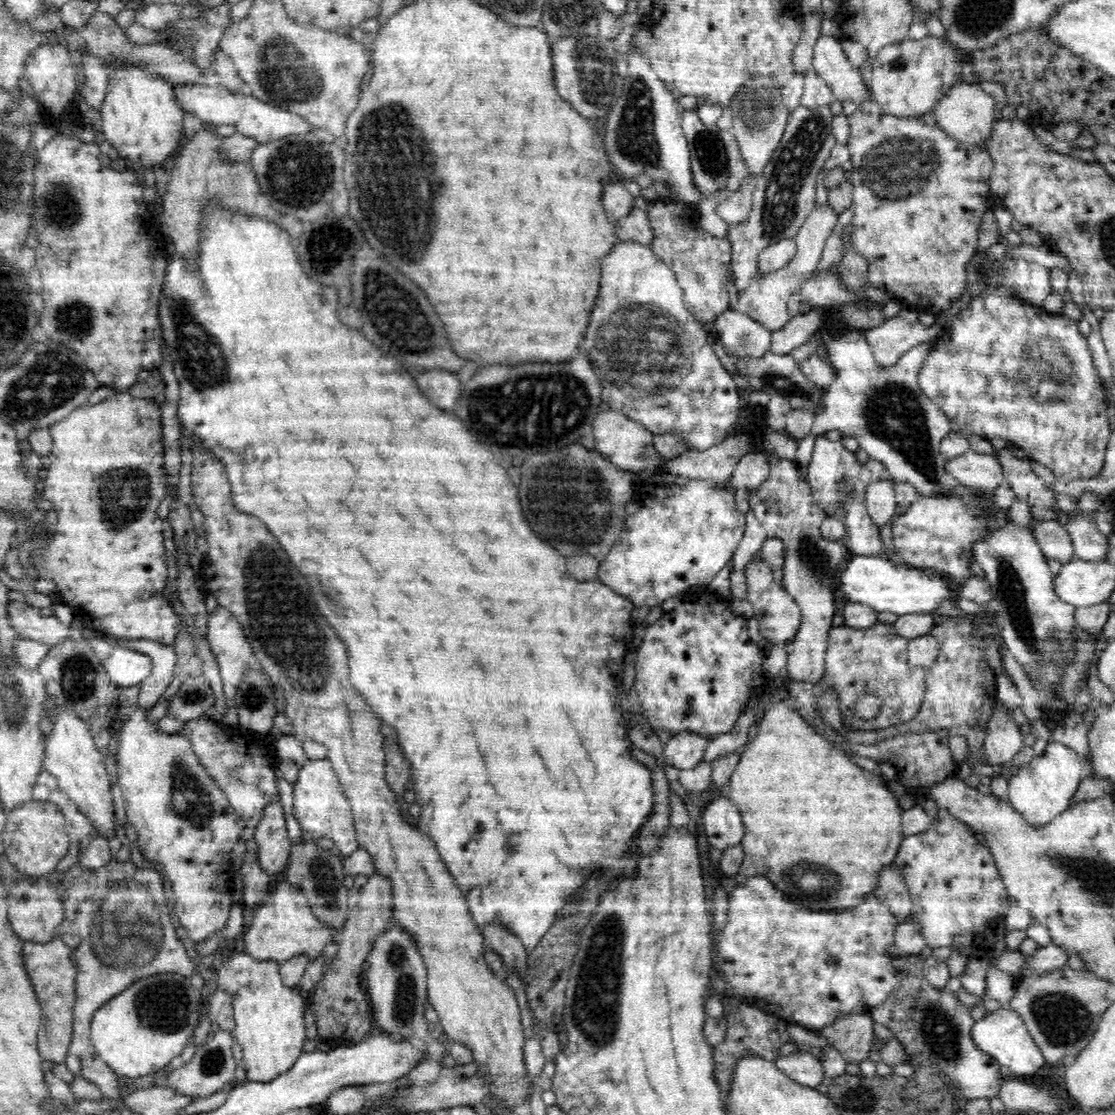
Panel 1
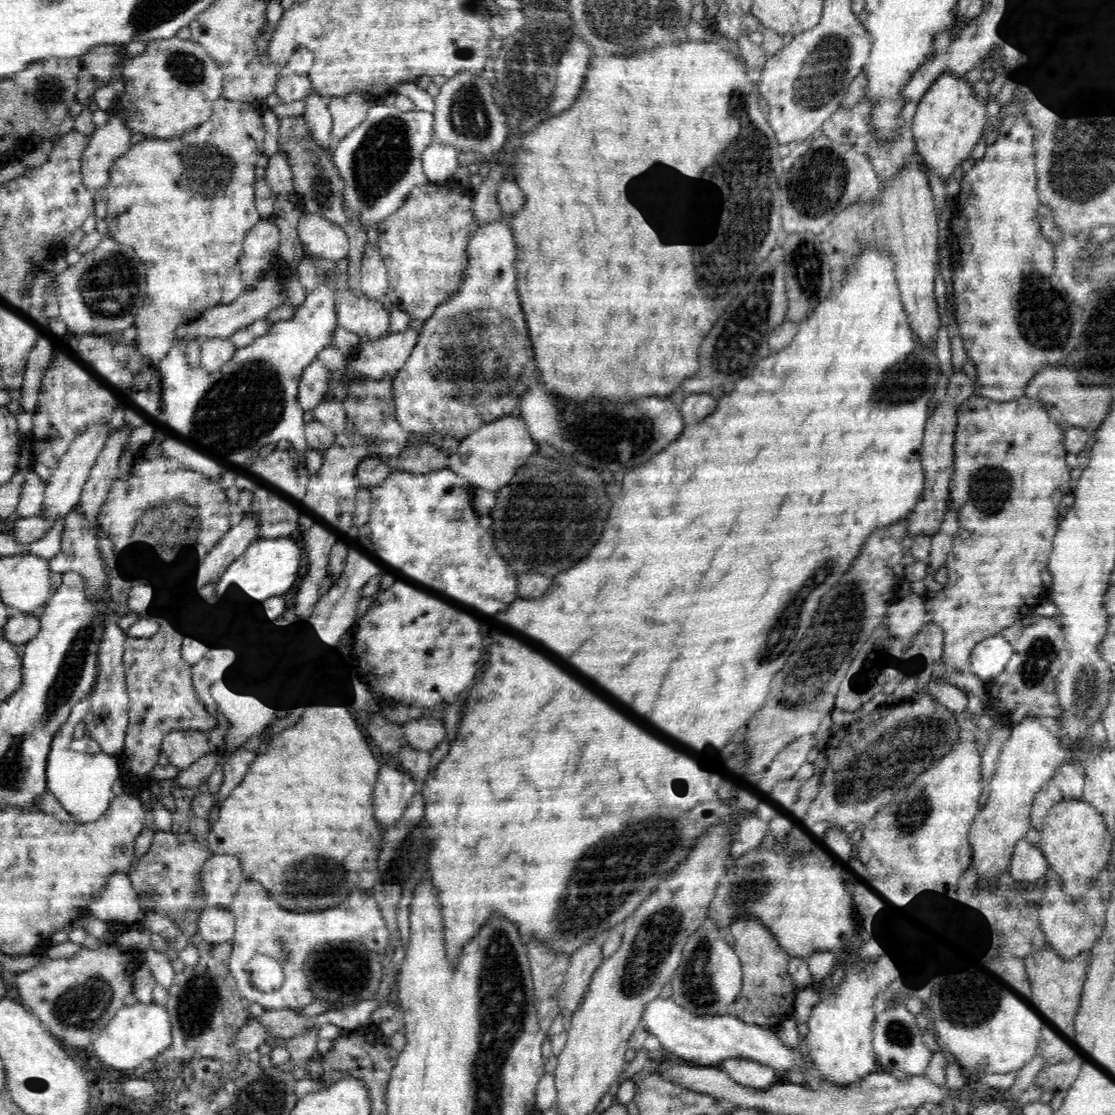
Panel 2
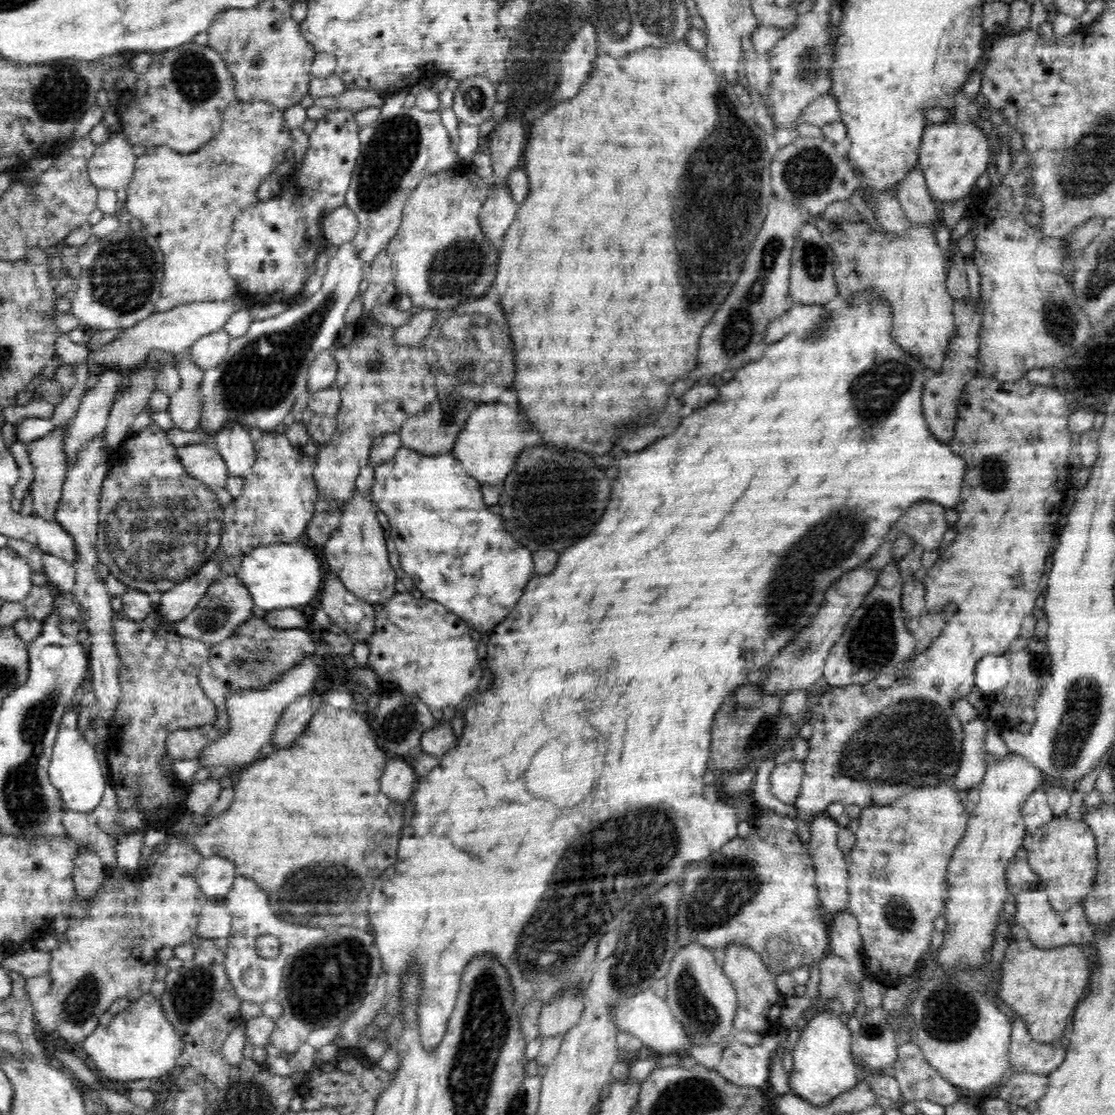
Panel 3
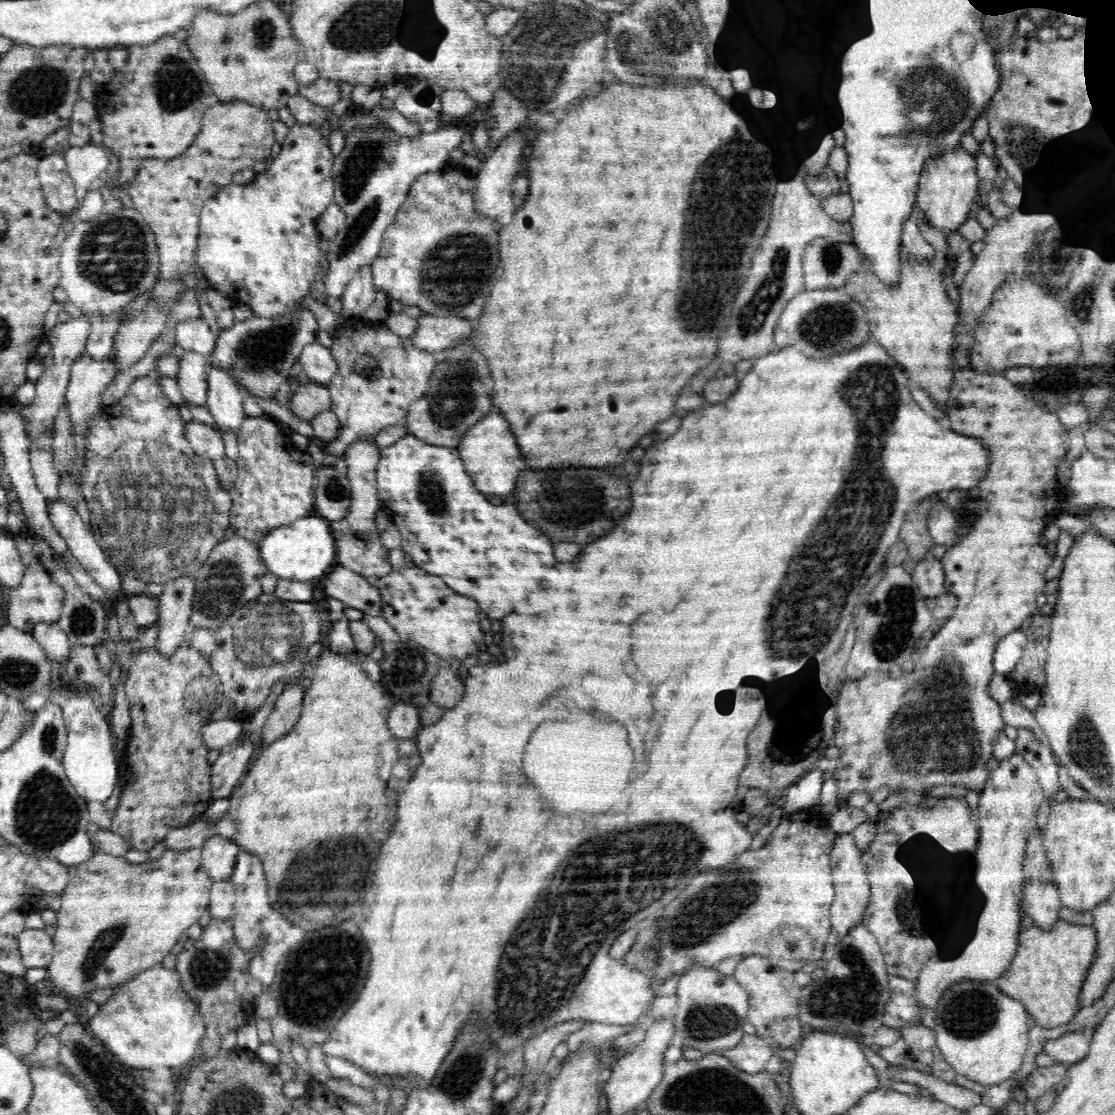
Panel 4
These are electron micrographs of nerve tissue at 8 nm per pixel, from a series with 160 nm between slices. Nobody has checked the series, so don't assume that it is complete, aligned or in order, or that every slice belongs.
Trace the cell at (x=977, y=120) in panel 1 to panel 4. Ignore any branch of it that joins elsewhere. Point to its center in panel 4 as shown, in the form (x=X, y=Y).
(x=85, y=163)

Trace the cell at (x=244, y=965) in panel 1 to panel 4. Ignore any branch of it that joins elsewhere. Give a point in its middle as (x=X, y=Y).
(x=831, y=1071)

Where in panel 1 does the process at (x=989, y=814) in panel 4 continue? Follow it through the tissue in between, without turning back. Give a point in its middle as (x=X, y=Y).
(x=69, y=755)

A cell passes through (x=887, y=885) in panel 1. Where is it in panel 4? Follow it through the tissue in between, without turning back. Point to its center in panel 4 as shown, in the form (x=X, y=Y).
(x=220, y=858)

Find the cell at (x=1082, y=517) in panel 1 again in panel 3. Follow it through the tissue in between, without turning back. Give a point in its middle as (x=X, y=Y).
(x=92, y=416)

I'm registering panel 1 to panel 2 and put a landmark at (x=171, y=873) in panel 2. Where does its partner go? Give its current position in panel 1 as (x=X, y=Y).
(x=951, y=872)

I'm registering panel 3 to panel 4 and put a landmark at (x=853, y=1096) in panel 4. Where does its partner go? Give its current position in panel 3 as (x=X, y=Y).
(x=841, y=1103)

